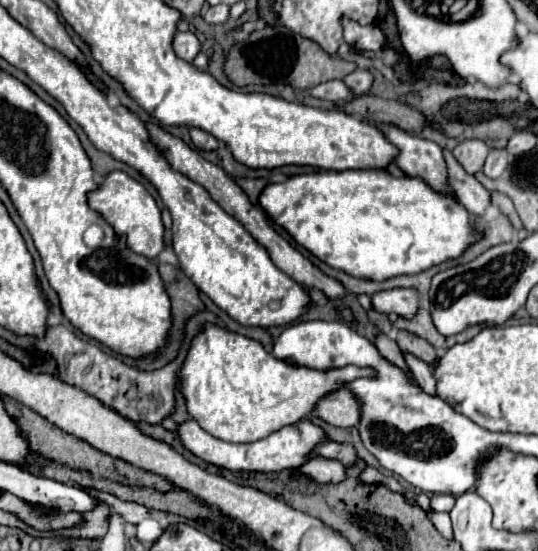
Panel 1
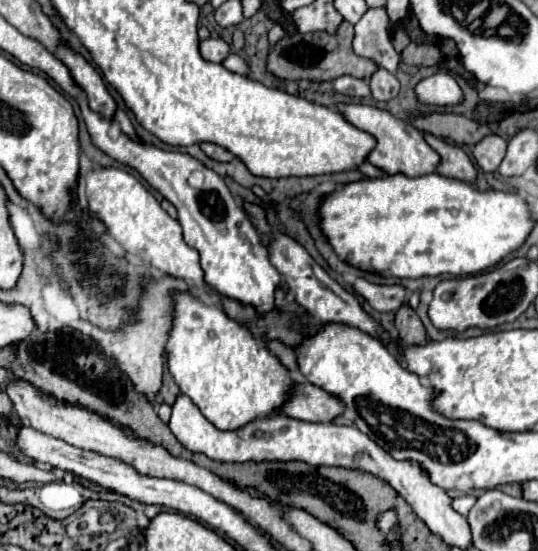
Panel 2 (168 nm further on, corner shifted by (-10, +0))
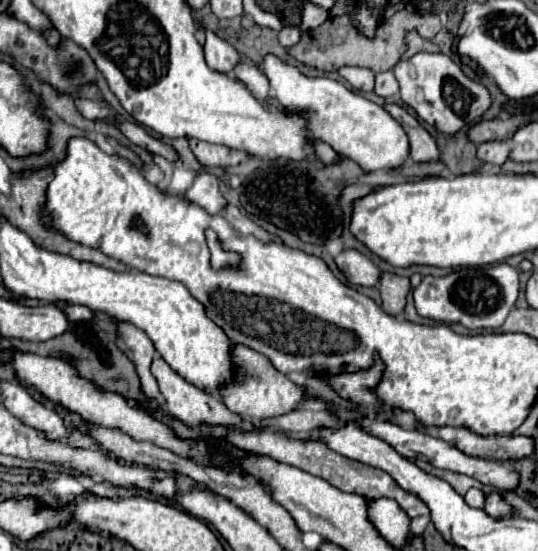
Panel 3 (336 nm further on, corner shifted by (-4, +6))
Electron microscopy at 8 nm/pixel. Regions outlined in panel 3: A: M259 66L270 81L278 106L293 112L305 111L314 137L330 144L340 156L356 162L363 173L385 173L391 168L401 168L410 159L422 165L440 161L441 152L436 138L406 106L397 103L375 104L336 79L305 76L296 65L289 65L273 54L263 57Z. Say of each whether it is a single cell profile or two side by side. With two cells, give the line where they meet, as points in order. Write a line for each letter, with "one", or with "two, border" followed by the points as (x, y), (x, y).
A: two, border (384, 105), (383, 107), (401, 125), (407, 135), (409, 159)

